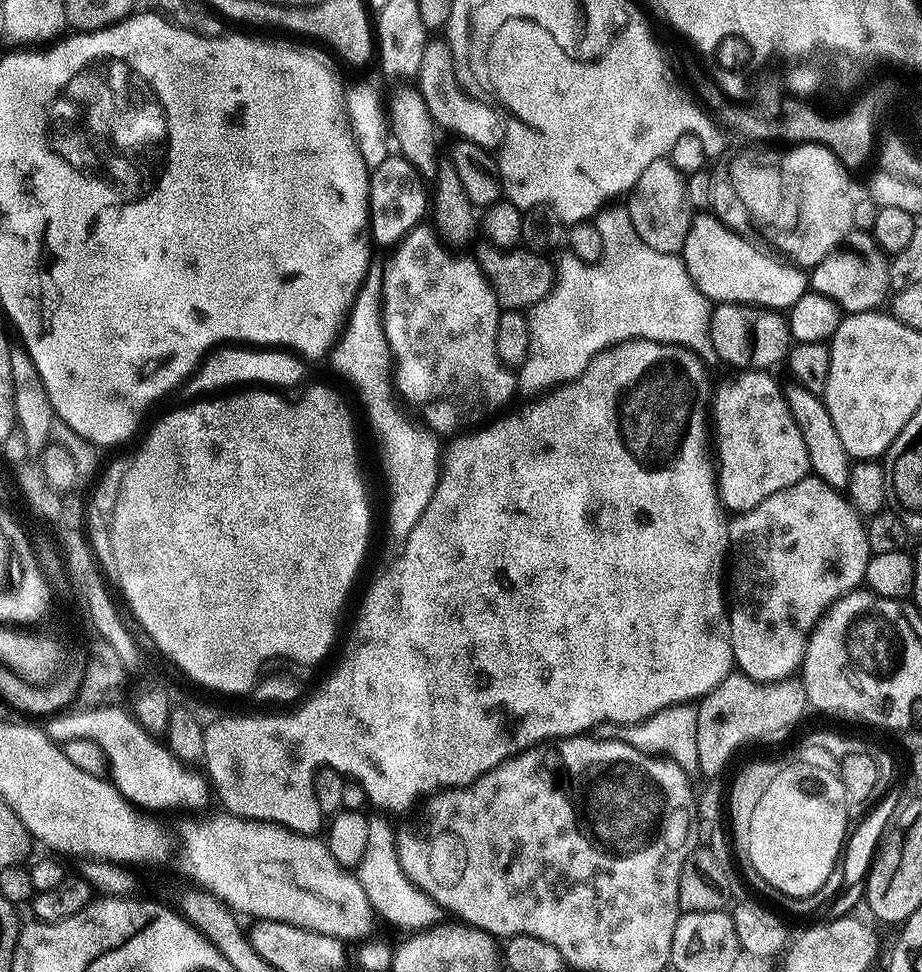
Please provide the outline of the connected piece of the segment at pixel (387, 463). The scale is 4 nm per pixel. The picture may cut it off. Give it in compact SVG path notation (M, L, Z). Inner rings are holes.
M369 263L363 286L352 303L337 342L329 351L333 368L356 388L368 424L377 439L380 466L388 486L386 528L394 552L399 551L410 530L430 504L442 473L442 446L436 434L421 425L414 426L394 404L396 396L391 379L391 352L381 322L380 294L384 281L383 265Z

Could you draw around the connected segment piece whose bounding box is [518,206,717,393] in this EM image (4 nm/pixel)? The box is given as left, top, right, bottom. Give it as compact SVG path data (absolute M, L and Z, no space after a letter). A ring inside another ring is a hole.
M605 206L596 213L594 223L598 234L602 234L602 246L604 247L604 257L600 259L598 264L587 264L582 262L578 257L571 254L564 254L560 264L558 260L558 275L556 283L552 285L552 289L548 291L545 300L539 300L537 304L532 305L527 313L528 325L532 331L530 340L530 350L528 356L524 359L524 363L518 368L518 388L523 392L540 392L545 390L555 390L561 385L568 383L569 380L577 380L585 370L588 364L600 352L606 352L615 344L621 344L627 340L653 340L659 344L672 344L679 348L685 348L692 352L699 360L703 360L705 365L712 366L717 363L716 351L714 350L714 342L710 338L710 318L712 317L713 305L702 294L702 290L698 290L694 286L694 282L690 278L690 274L686 270L683 259L677 254L662 254L662 250L654 250L650 246L646 246L646 242L642 242L642 238L638 238L638 230L634 230L634 222L630 222L630 214L627 207L612 208L616 206Z

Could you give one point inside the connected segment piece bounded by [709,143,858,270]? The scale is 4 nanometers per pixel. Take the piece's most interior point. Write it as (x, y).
(829, 197)

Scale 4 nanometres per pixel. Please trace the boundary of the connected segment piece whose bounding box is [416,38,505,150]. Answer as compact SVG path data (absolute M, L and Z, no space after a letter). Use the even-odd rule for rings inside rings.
M431 39L422 54L422 66L416 77L417 89L426 102L428 113L439 129L454 133L459 139L468 140L480 148L499 149L504 143L505 128L501 113L485 100L471 96L456 74L452 49L443 39Z

